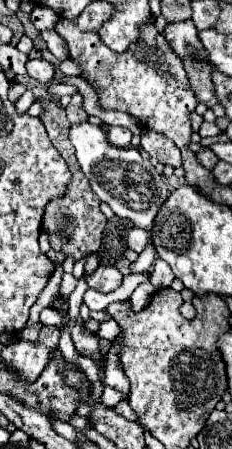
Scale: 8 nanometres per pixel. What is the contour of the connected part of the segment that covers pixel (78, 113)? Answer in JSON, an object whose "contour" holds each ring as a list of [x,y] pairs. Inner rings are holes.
{"contour":[[[79,93],[71,95],[71,103],[67,107],[67,119],[71,125],[73,123],[87,123],[87,119],[89,119],[89,115],[83,109],[83,97]]]}

